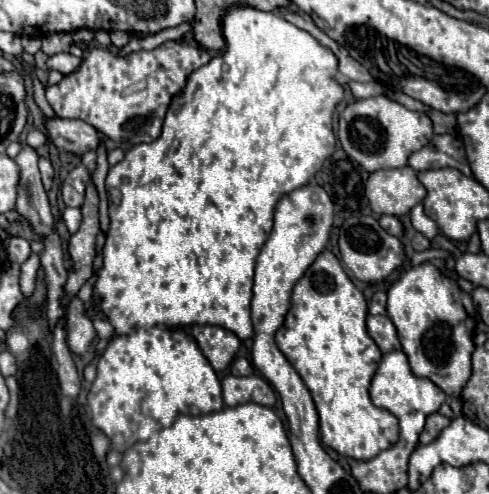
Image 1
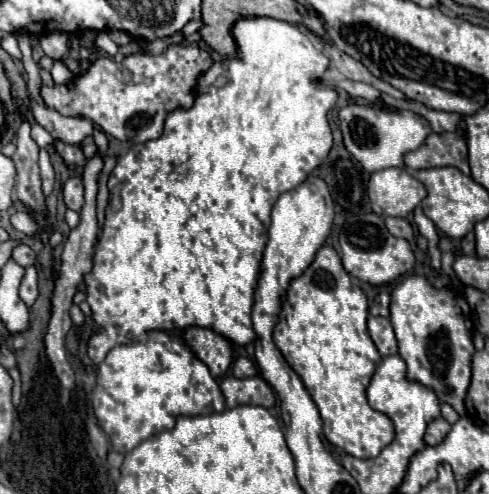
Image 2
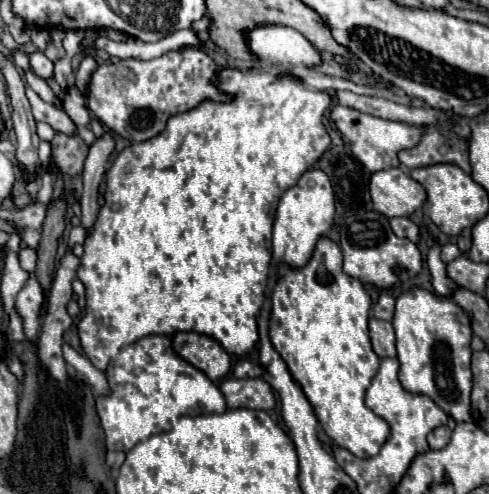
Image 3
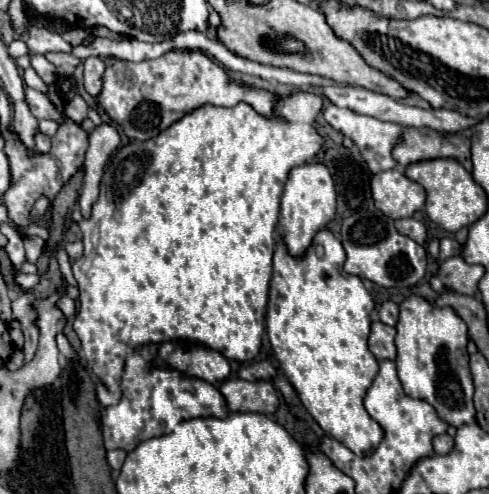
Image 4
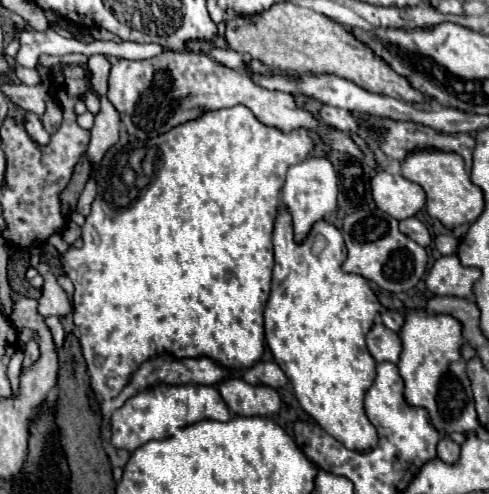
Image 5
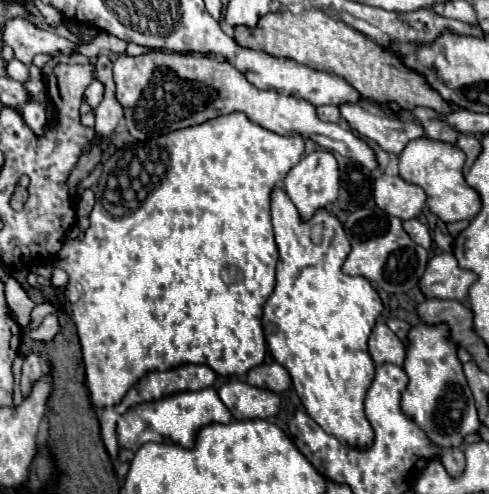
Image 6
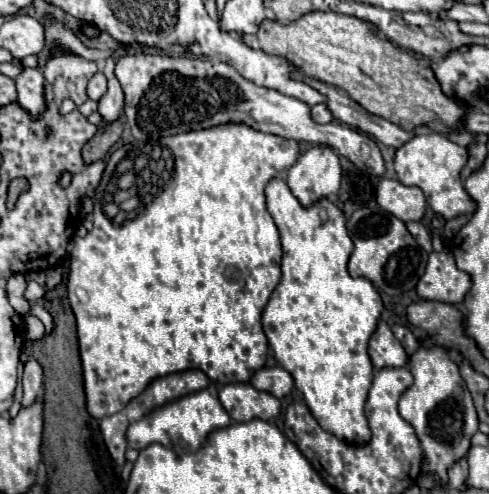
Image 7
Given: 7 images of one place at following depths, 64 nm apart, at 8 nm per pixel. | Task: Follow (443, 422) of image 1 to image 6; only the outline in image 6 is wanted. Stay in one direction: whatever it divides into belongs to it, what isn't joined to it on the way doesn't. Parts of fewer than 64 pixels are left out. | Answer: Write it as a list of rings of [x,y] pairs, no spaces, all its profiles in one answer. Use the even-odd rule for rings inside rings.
[[[442,448],[440,462],[444,464],[444,468],[452,476],[460,476],[460,472],[464,470],[464,452],[462,452],[462,448]]]

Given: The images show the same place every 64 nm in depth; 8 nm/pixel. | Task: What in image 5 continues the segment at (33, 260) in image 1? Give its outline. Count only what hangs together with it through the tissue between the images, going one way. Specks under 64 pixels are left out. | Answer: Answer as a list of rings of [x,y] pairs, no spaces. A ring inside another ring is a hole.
[[[36,338],[28,340],[28,344],[26,344],[26,348],[24,348],[24,366],[32,364],[32,360],[36,360],[38,354],[40,354],[40,350],[38,350],[38,342],[36,342]]]

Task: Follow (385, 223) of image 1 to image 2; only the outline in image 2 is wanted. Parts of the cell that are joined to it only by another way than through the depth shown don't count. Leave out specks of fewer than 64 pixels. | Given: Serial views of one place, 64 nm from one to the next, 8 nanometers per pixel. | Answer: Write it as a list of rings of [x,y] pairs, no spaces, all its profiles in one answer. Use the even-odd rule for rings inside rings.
[[[384,218],[386,222],[386,228],[388,232],[392,232],[392,236],[396,238],[404,238],[404,240],[414,240],[414,232],[412,232],[412,226],[404,220],[404,218]]]

